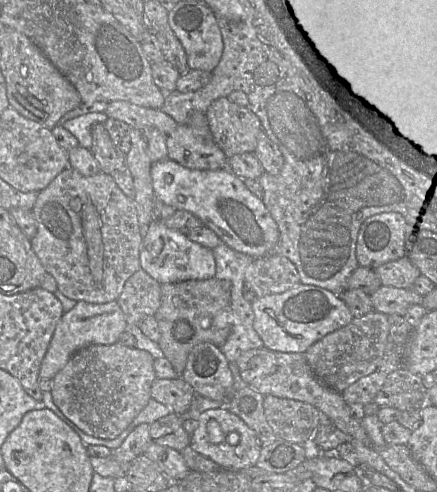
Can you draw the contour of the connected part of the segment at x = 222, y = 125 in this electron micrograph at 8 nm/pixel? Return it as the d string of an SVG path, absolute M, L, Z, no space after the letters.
M222 97L209 106L205 116L213 141L227 158L255 151L263 129L248 107Z

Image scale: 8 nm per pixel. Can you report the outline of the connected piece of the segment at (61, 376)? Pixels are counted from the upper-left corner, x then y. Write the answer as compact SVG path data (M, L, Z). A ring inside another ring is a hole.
M119 341L109 345L88 345L75 352L52 379L54 404L85 434L104 440L117 438L144 409L151 399L151 386L156 380L155 358L146 350L128 347Z

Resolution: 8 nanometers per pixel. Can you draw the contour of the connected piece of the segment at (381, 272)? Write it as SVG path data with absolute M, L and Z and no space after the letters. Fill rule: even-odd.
M403 257L396 261L387 262L373 269L383 286L409 289L417 278L420 270L410 261Z

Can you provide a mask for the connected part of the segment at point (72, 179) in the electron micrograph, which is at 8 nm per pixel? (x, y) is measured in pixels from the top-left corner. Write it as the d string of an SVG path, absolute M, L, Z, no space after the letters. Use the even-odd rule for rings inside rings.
M67 167L38 192L32 211L37 222L37 232L30 239L32 248L46 272L55 278L57 289L68 298L89 303L117 300L127 279L141 269L142 237L136 204L124 194L110 173L100 171L85 176Z

